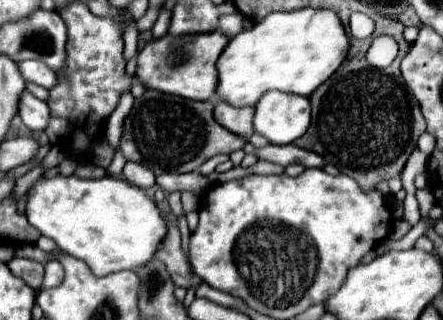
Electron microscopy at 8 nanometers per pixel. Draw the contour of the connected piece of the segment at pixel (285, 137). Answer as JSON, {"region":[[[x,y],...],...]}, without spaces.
{"region":[[[267,92],[255,106],[255,132],[271,144],[293,144],[311,122],[311,104],[307,96],[287,92]]]}

